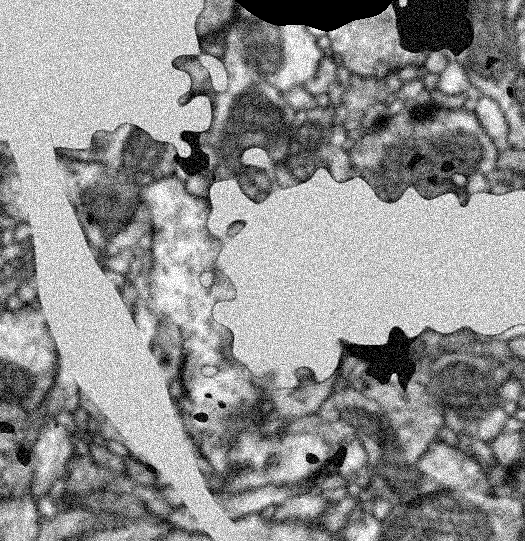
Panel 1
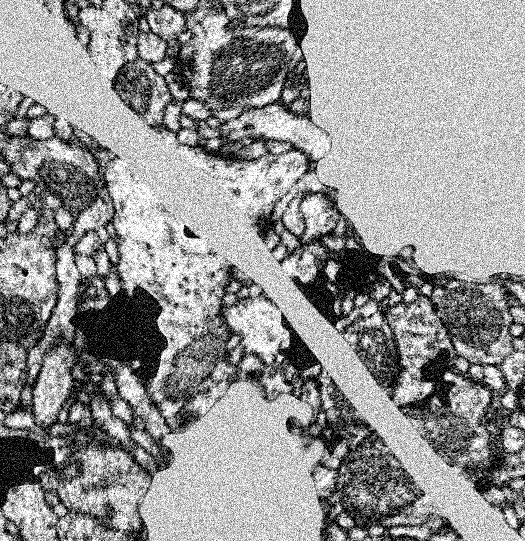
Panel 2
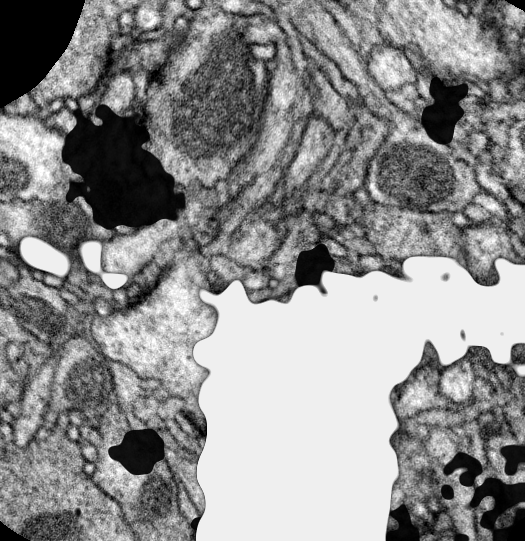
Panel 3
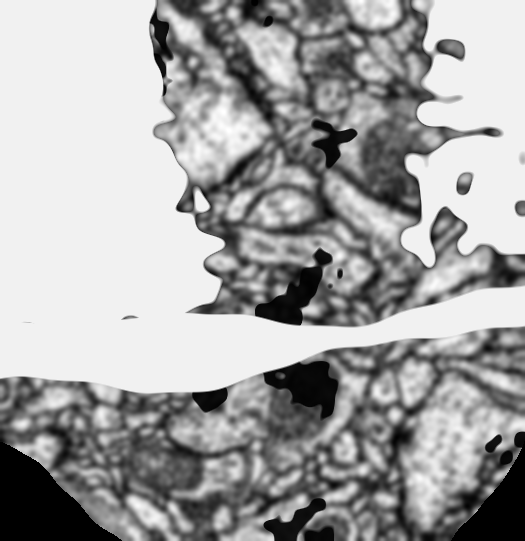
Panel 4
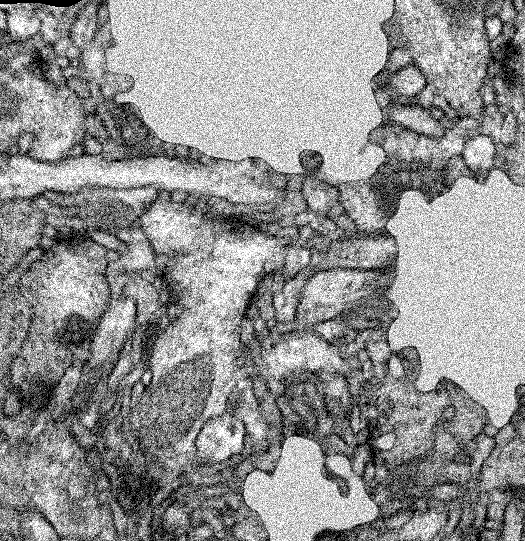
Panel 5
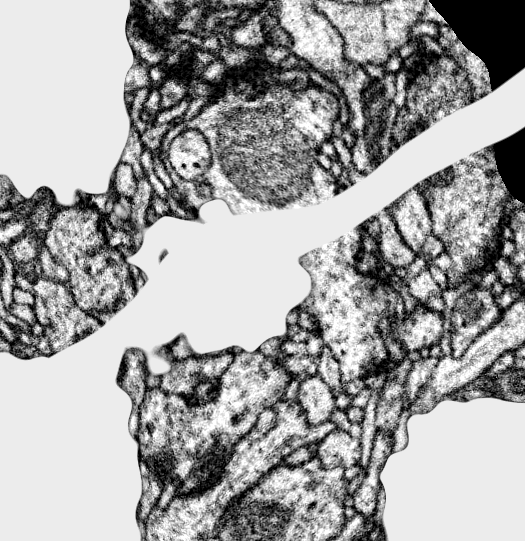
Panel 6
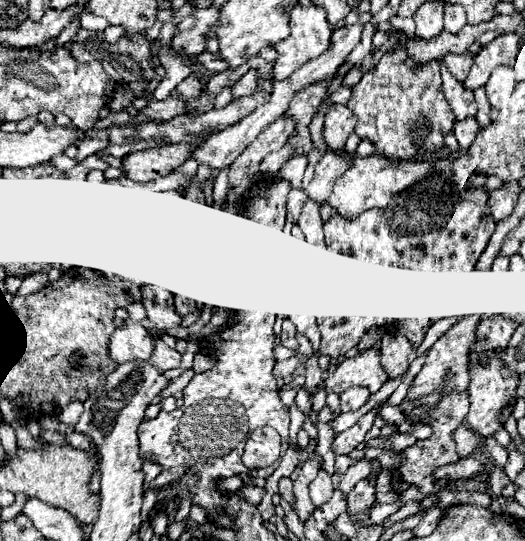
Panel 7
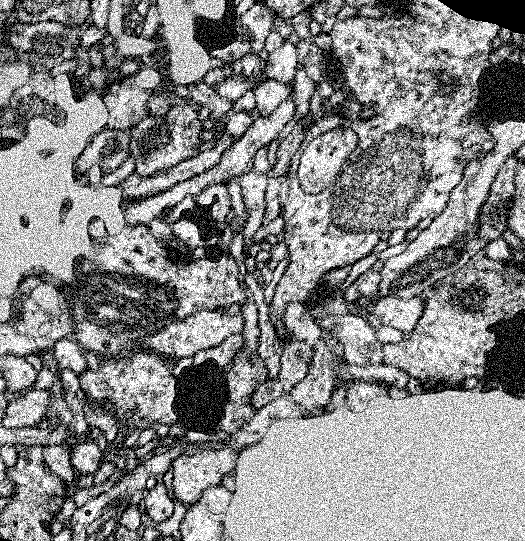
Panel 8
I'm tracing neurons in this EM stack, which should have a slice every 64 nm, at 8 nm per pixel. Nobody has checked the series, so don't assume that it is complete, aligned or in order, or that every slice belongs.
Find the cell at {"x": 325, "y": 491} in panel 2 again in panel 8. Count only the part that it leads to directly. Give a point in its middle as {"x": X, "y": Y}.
{"x": 281, "y": 64}

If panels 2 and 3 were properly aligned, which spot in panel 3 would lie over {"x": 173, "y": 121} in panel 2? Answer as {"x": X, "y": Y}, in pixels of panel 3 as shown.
{"x": 82, "y": 304}

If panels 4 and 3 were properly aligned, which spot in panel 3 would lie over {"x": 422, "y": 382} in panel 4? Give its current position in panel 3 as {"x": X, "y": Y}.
{"x": 393, "y": 58}

